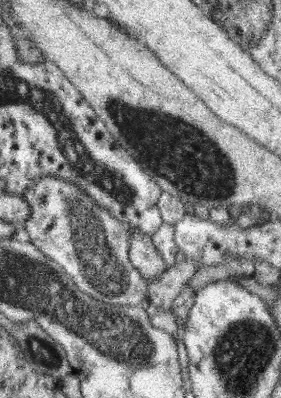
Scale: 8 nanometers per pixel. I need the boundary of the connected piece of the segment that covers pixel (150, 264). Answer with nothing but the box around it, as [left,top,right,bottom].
[129,228,170,281]

